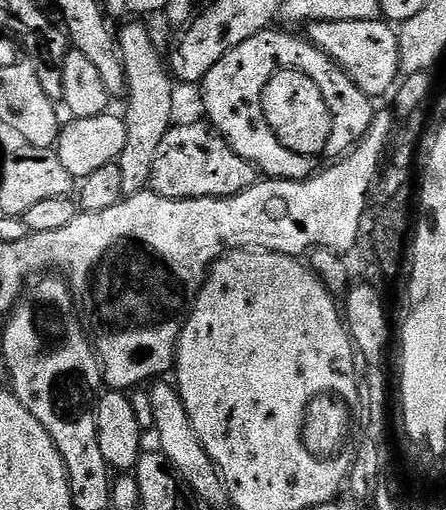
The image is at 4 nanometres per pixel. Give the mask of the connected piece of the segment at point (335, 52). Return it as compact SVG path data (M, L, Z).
M384 19L315 20L308 25L307 39L327 54L371 98L394 91L401 76L398 29Z

